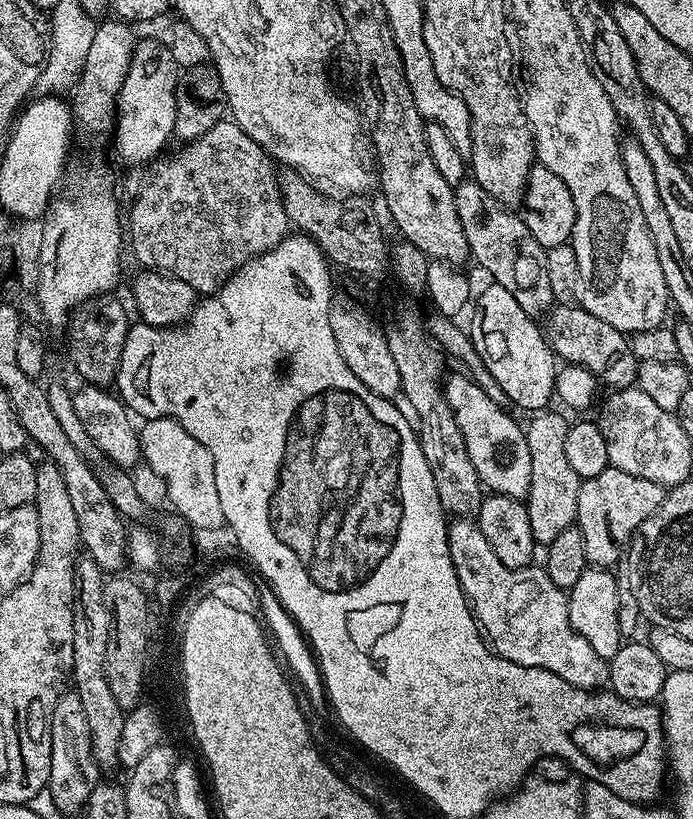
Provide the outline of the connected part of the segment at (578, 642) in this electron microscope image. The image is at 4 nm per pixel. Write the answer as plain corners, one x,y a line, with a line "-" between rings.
456,518
449,523
448,549
460,588
464,591
487,643
497,656
508,662
518,662
518,666
550,670
550,674
558,674
558,678
570,682
570,686
575,688
600,690
608,684
609,661
598,658
590,642
586,642
582,634
572,629
567,591
550,582
550,574
543,566
502,566
502,562
498,562
498,554
490,550
490,542
486,542
480,525
468,518

